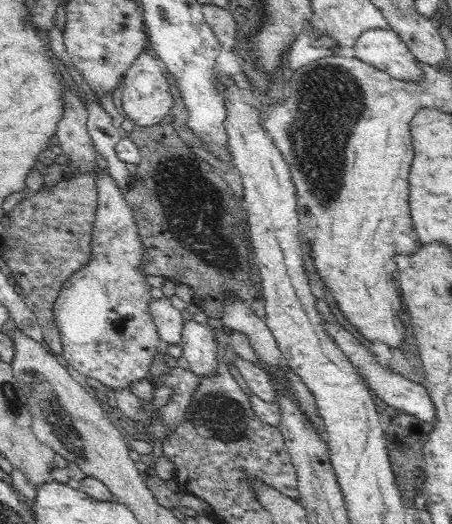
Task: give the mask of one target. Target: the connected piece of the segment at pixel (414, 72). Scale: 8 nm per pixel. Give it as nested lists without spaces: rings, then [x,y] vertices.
[[[370,28],[360,33],[351,51],[357,59],[394,79],[420,81],[424,78],[420,61],[393,30]]]

